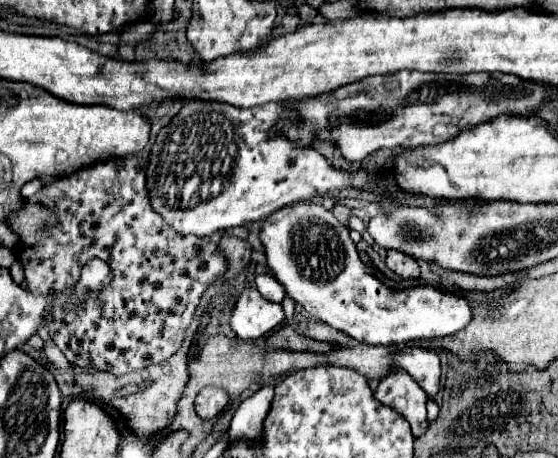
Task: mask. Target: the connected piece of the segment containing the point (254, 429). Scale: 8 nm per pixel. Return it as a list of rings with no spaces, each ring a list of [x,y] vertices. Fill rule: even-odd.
[[[271,385],[261,387],[251,397],[241,401],[241,405],[233,413],[233,421],[229,427],[229,439],[249,439],[257,441],[261,437],[261,427],[267,417],[267,411],[273,401],[275,389]]]

